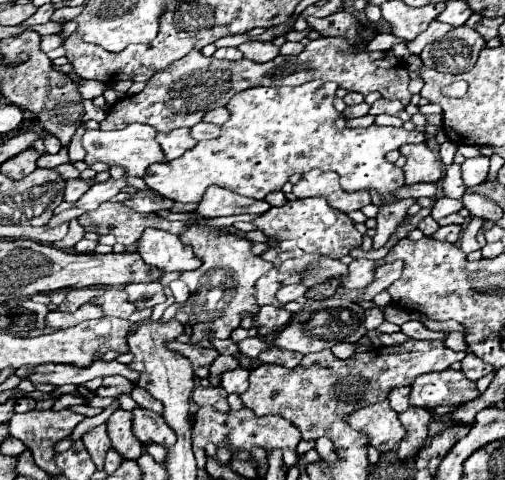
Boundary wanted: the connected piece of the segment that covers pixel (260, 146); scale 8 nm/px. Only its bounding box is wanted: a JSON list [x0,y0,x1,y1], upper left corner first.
[143,81,427,205]

